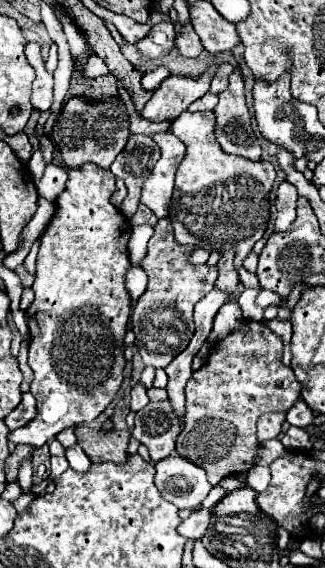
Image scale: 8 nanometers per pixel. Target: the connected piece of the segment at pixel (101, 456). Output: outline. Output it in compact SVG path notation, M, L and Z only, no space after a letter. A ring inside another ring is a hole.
M76 427L78 445L90 457L92 463L112 461L116 465L124 465L128 461L128 441L130 431L94 431L90 427Z

